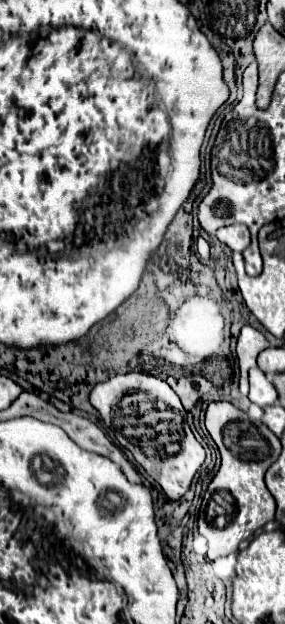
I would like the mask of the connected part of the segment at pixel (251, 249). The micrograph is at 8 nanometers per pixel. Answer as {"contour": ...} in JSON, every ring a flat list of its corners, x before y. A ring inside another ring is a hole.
{"contour":[[258,242,256,244,250,244,244,250,244,256,246,256,248,274,258,274,262,270,262,258,260,258,260,252,258,252]]}

